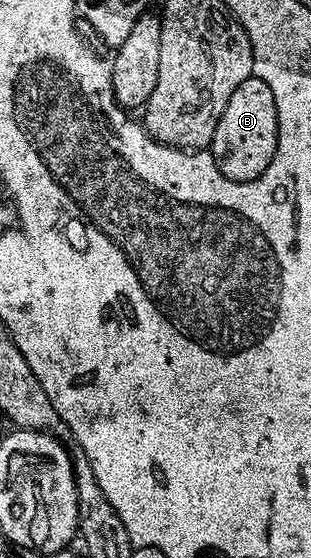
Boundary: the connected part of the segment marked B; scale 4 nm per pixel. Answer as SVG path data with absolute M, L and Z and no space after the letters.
M250 77L231 92L223 116L215 128L211 153L219 172L232 182L250 182L260 176L271 164L277 147L277 109L271 88L261 78Z

